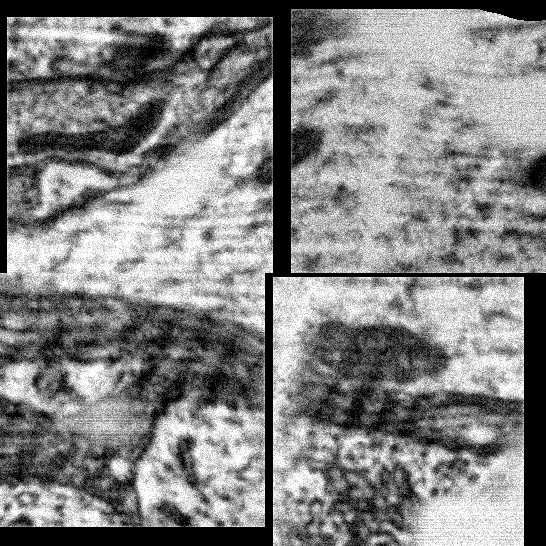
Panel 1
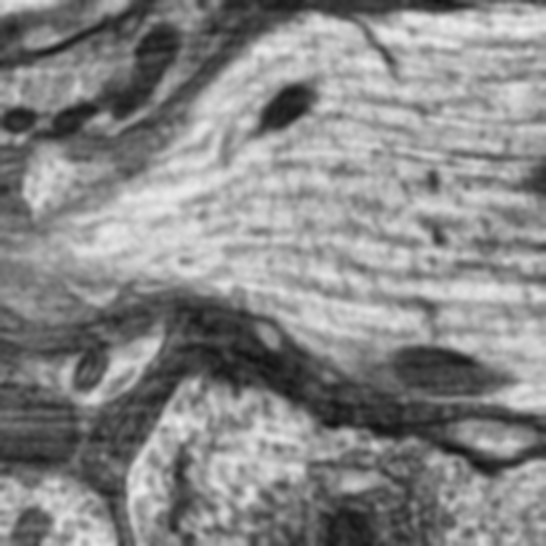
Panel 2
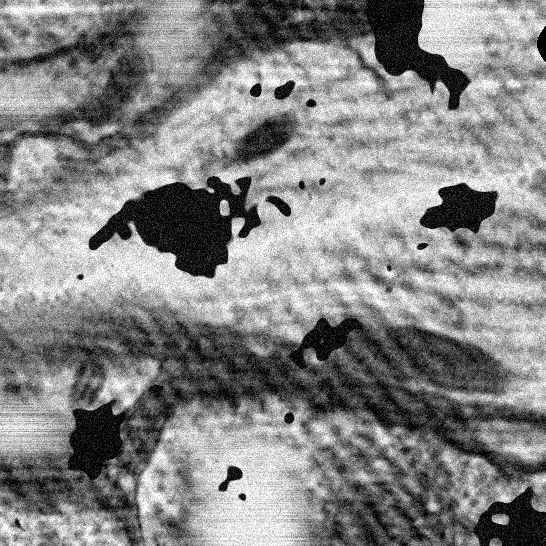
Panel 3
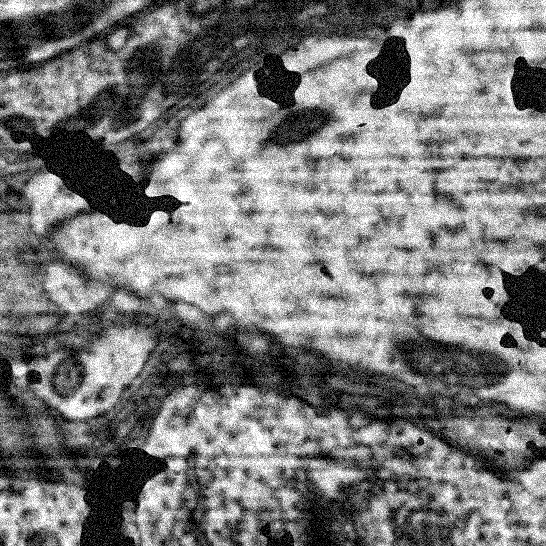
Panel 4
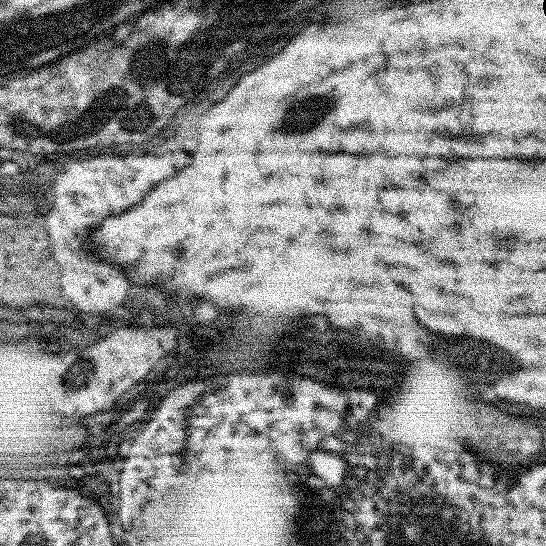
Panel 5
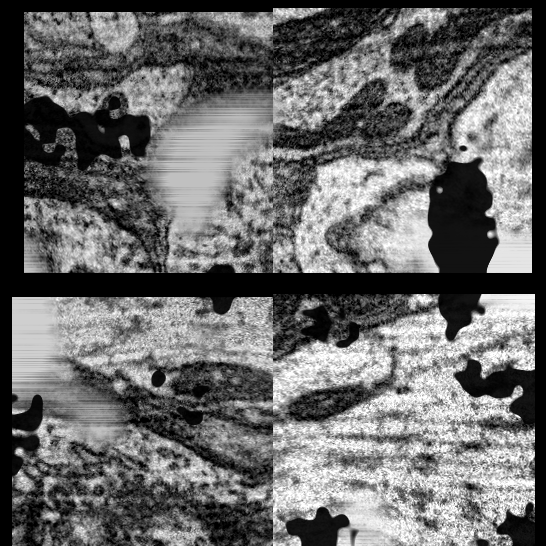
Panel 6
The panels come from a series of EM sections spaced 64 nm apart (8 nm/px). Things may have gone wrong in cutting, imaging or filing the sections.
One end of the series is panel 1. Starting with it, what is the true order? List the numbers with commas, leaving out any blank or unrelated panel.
1, 3, 2, 4, 5, 6

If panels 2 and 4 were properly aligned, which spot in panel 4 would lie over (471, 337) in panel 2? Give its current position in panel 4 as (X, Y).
(456, 324)

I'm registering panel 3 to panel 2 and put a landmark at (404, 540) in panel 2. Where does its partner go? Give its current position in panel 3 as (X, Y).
(419, 537)

